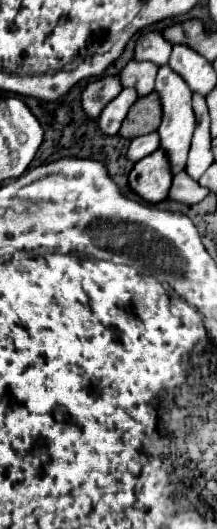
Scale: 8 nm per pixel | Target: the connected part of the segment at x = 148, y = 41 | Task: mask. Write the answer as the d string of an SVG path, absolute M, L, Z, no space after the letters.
M150 31L150 33L142 35L142 37L136 41L134 59L136 59L136 61L150 61L150 63L162 67L162 65L168 63L170 51L172 51L172 45L170 45L170 43L164 43L162 33Z

